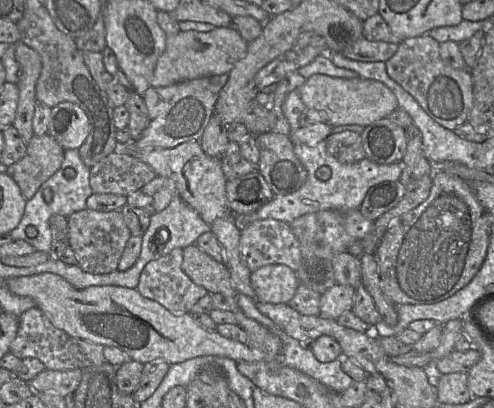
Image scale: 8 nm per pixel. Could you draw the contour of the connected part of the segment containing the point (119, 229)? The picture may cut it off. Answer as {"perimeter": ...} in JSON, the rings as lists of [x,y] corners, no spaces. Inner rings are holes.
{"perimeter":[[[89,208],[68,217],[69,246],[74,250],[79,267],[91,274],[108,274],[118,270],[118,263],[131,236],[120,210],[109,212]]]}

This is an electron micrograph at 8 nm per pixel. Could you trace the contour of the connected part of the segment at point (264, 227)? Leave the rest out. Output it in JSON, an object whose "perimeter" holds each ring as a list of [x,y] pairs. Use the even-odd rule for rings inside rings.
{"perimeter":[[[275,219],[240,226],[240,249],[251,272],[269,264],[283,264],[297,272],[301,264],[298,239],[288,223]]]}

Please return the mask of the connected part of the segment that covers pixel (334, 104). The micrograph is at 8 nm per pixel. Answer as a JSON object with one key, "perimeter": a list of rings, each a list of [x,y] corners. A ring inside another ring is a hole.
{"perimeter":[[[314,74],[299,88],[299,93],[306,108],[326,113],[331,127],[353,124],[366,127],[388,117],[398,107],[396,96],[386,85],[361,77],[344,79]]]}

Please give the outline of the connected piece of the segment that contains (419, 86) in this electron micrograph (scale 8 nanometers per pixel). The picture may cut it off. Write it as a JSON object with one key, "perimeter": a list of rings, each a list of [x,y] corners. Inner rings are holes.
{"perimeter":[[[427,34],[406,38],[400,44],[396,53],[385,62],[388,76],[408,92],[421,108],[438,124],[449,130],[468,121],[473,105],[473,82],[471,70],[457,70],[445,64],[439,54],[439,43]]]}

